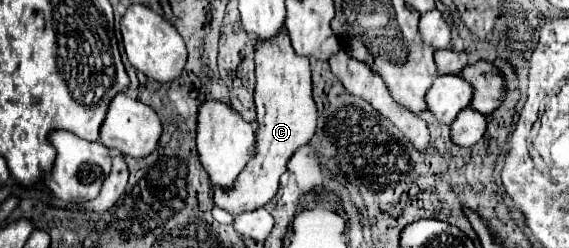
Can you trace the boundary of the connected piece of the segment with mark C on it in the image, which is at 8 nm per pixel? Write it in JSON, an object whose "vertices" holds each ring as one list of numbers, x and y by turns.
{"vertices":[[286,29,274,45,258,43,256,51,256,111,258,111,258,149,246,163,232,189,214,189,214,205,240,215,264,207,278,191,278,181,286,171,288,159,304,147,316,129,316,105,312,101,312,81,308,57,298,57,290,45]]}

